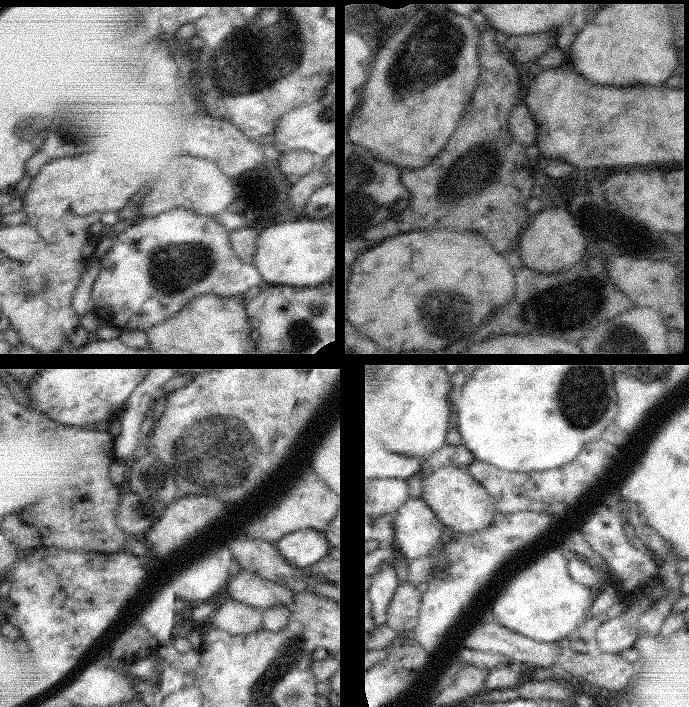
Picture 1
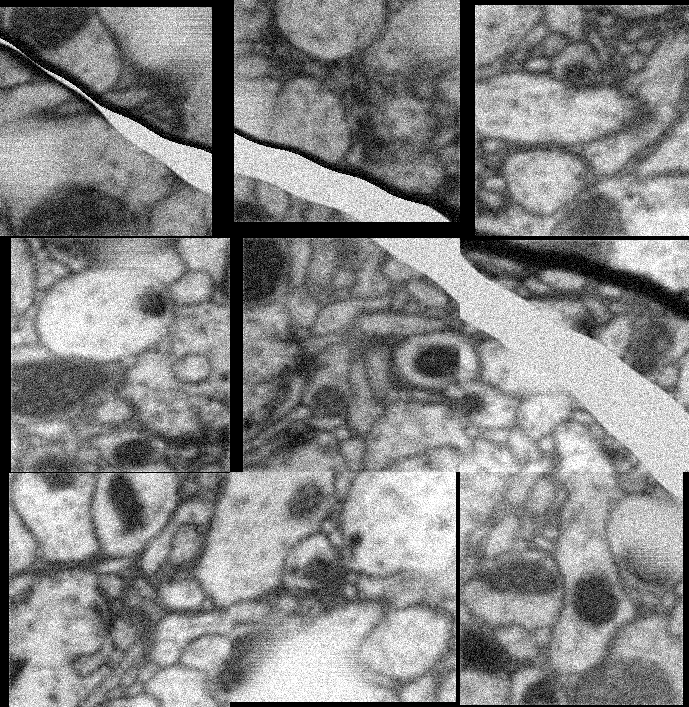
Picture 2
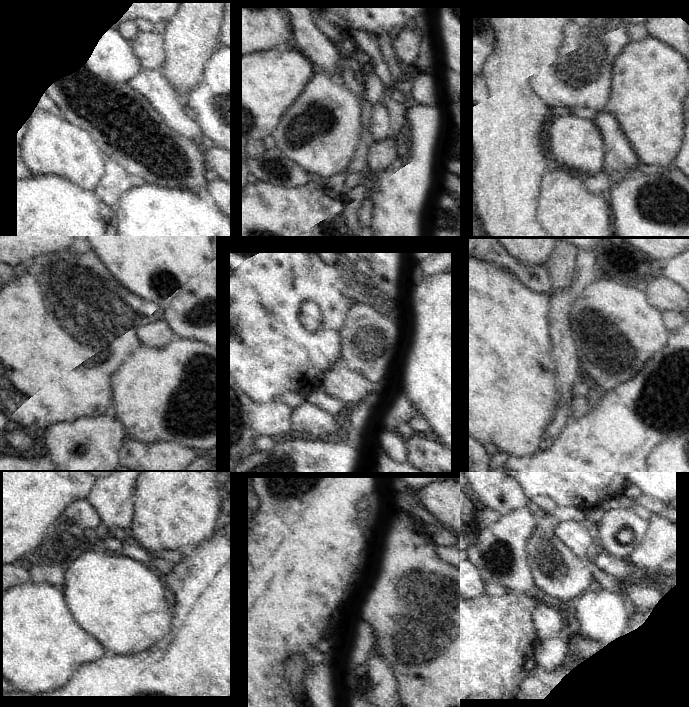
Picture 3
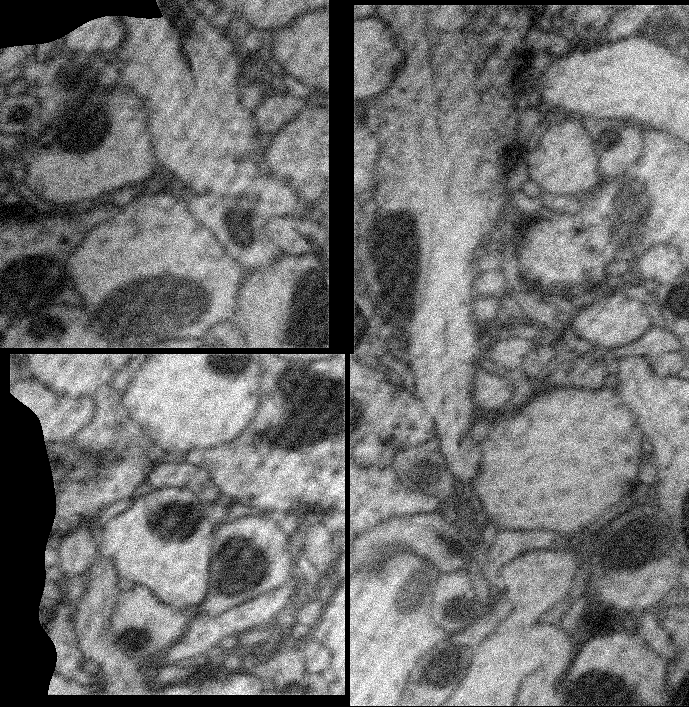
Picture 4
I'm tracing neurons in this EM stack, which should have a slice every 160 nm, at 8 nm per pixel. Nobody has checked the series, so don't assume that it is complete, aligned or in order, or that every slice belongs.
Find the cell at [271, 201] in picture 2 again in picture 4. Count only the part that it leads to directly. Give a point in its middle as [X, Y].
[274, 198]

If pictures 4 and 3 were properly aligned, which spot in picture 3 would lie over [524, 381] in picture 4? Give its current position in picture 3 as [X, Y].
[391, 432]

